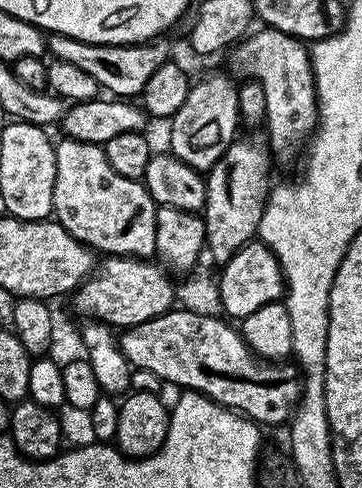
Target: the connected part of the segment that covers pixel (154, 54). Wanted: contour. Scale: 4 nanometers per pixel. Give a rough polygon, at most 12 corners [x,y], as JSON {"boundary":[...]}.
{"boundary":[[47,37],[55,59],[79,66],[113,97],[141,95],[169,63],[167,39],[91,44]]}

